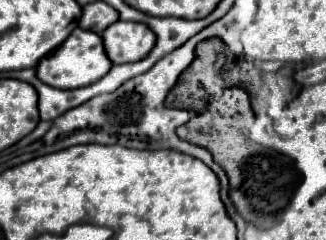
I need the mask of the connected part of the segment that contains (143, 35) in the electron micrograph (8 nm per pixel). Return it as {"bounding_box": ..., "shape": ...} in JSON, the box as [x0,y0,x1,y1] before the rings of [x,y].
{"bounding_box":[103,20,155,64],"shape":[[[117,20],[103,32],[103,46],[113,64],[139,62],[155,46],[155,34],[145,24]]]}

